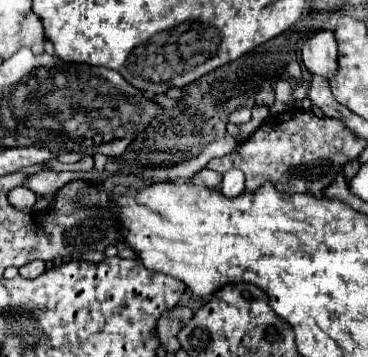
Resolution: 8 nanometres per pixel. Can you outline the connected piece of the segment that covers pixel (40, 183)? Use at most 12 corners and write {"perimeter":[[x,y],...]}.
{"perimeter":[[41,171],[23,185],[37,195],[61,189],[65,183],[83,181],[83,173]]}

